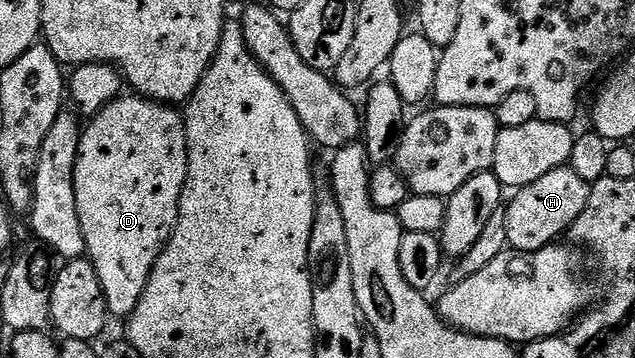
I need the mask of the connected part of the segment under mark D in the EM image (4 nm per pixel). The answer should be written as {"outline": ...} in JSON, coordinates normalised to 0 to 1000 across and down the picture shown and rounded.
{"outline":[[[189,265],[164,293],[162,307],[135,341],[124,388],[124,430],[118,458],[118,542],[121,545],[121,601],[128,612],[128,645],[134,656],[137,682],[135,715],[143,740],[153,757],[153,779],[159,791],[159,813],[165,824],[170,877],[176,888],[198,891],[206,883],[228,802],[235,768],[241,757],[244,729],[257,693],[263,687],[263,670],[269,665],[276,642],[276,615],[282,606],[282,559],[288,542],[288,525],[294,508],[294,358],[288,341],[290,318],[280,302],[257,291],[255,282],[233,282],[230,271],[217,265]]]}

